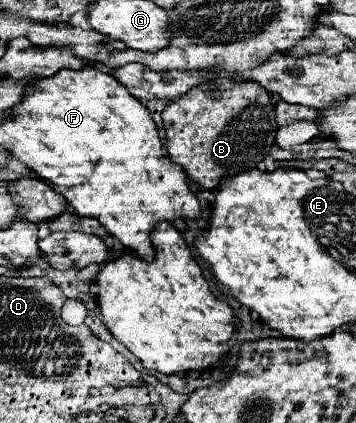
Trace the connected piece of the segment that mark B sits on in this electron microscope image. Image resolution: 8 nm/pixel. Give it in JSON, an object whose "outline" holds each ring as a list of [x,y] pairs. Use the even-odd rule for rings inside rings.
{"outline":[[[220,80],[208,86],[196,86],[186,96],[170,102],[162,112],[164,130],[166,130],[166,152],[168,156],[184,168],[184,172],[204,190],[216,190],[220,180],[230,178],[238,172],[246,172],[256,168],[274,146],[274,136],[278,130],[274,118],[274,106],[270,102],[270,94],[262,90],[258,84],[244,82],[236,84],[232,80]]]}

